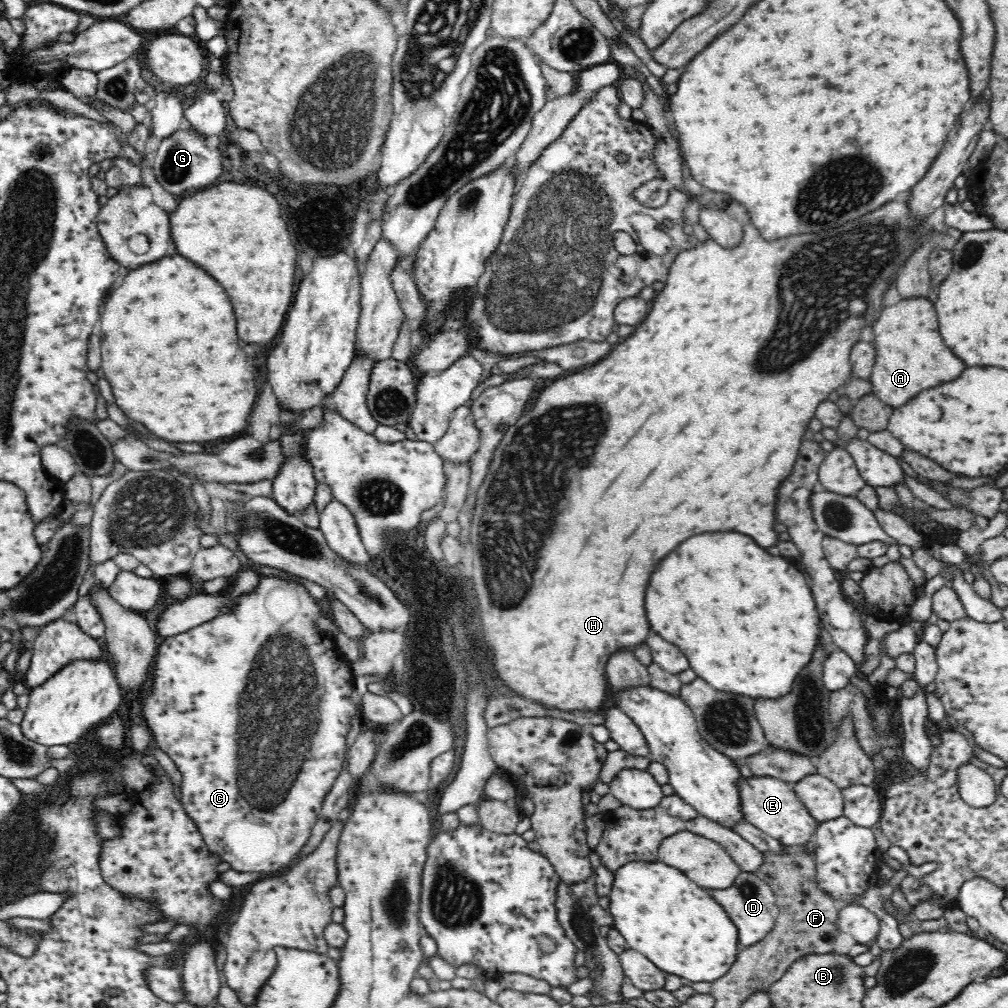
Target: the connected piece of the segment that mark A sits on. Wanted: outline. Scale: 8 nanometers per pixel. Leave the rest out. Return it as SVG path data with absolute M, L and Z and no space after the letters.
M908 298L891 307L883 307L878 320L872 324L872 327L876 335L874 339L876 363L869 379L872 384L871 392L893 409L902 408L904 404L908 404L912 398L918 397L918 394L922 394L924 390L940 386L942 382L952 382L966 370L966 364L956 354L952 354L946 342L942 342L934 305L928 301L928 298Z

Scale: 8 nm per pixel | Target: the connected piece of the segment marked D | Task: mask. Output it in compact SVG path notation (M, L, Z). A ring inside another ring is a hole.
M741 871L732 886L720 890L714 889L712 898L722 905L738 927L738 942L741 948L760 942L774 928L779 913L776 893L755 872Z

